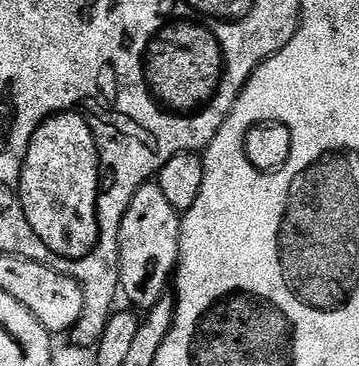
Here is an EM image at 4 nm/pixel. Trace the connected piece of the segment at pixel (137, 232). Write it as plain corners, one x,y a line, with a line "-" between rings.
155,182
145,184
137,191
135,198
131,198
131,206
127,206
127,214
123,214
123,222
119,226
119,278
121,286
119,289
122,297
130,300
132,307
137,310
147,310
155,306
166,295
168,286
174,279
177,270
177,259
179,258
179,242
181,241
182,213
167,202
163,190

